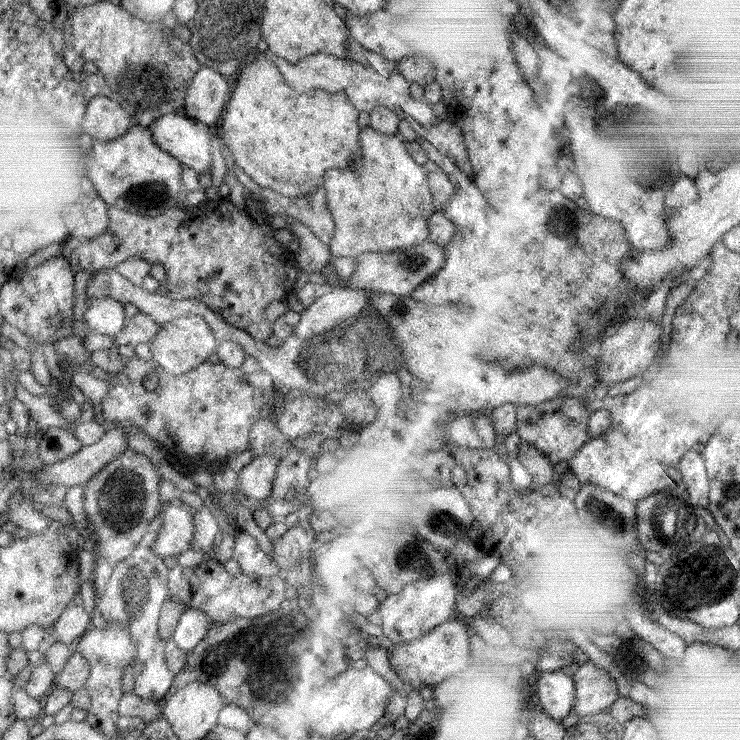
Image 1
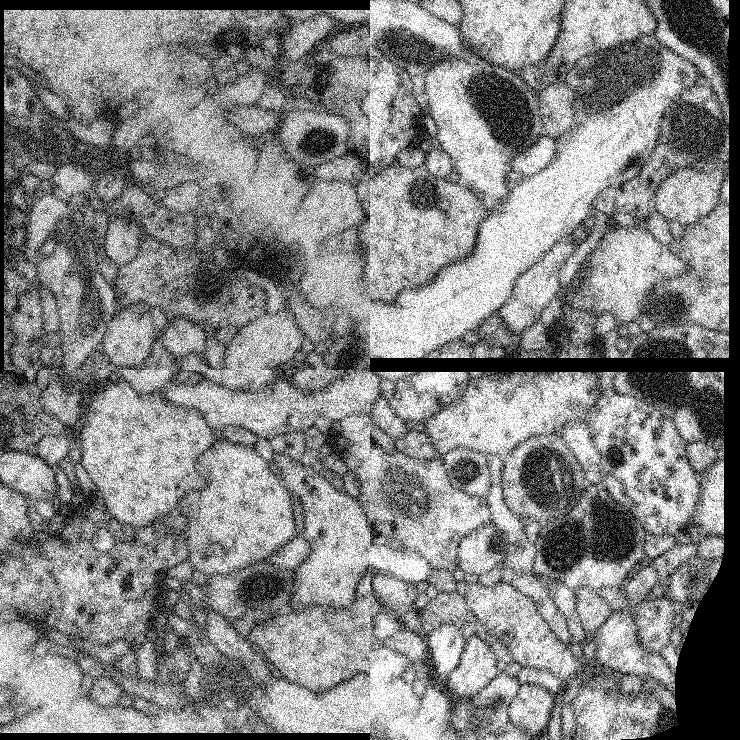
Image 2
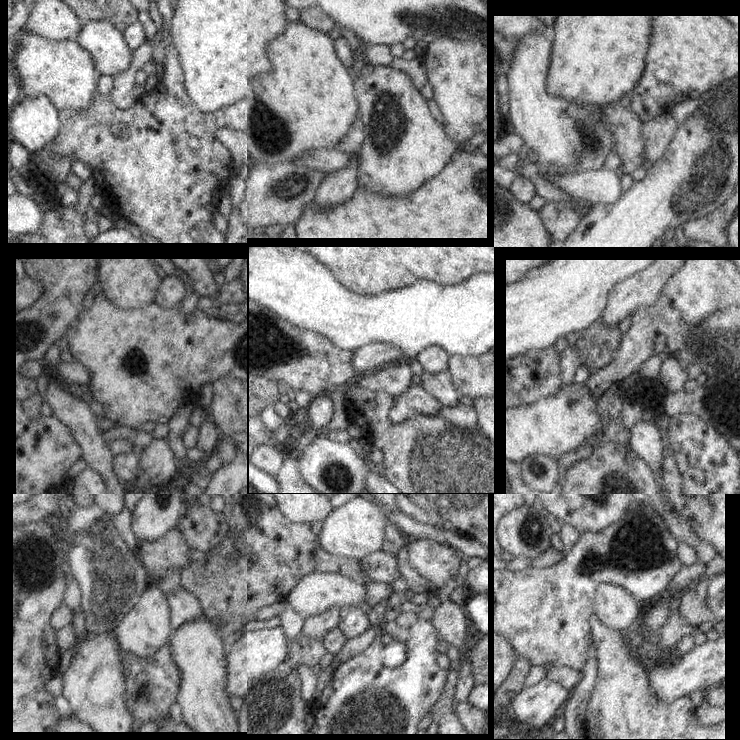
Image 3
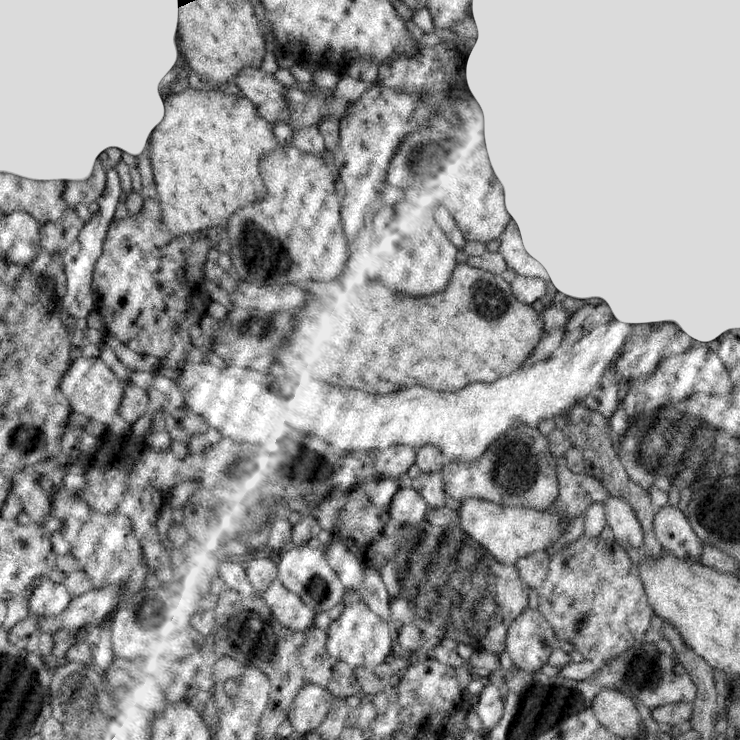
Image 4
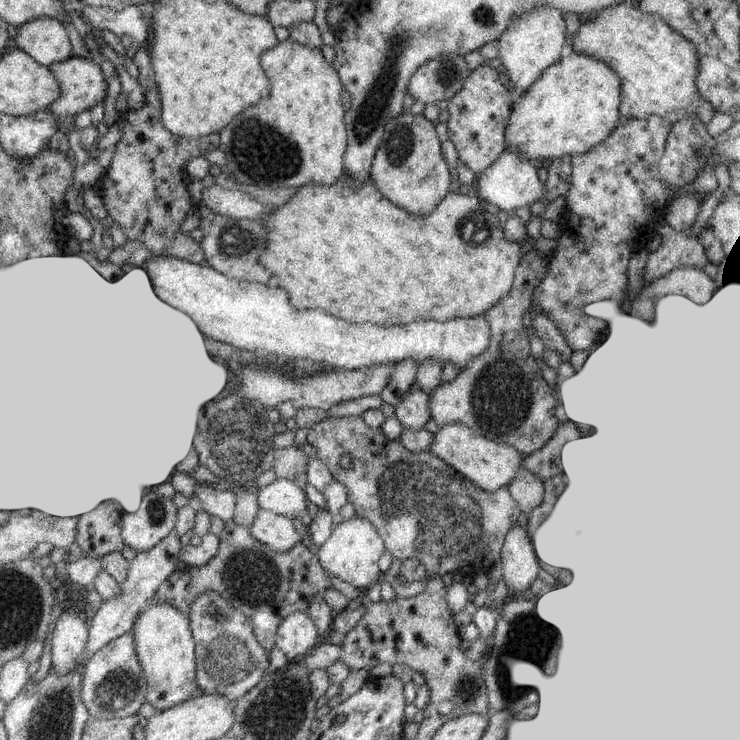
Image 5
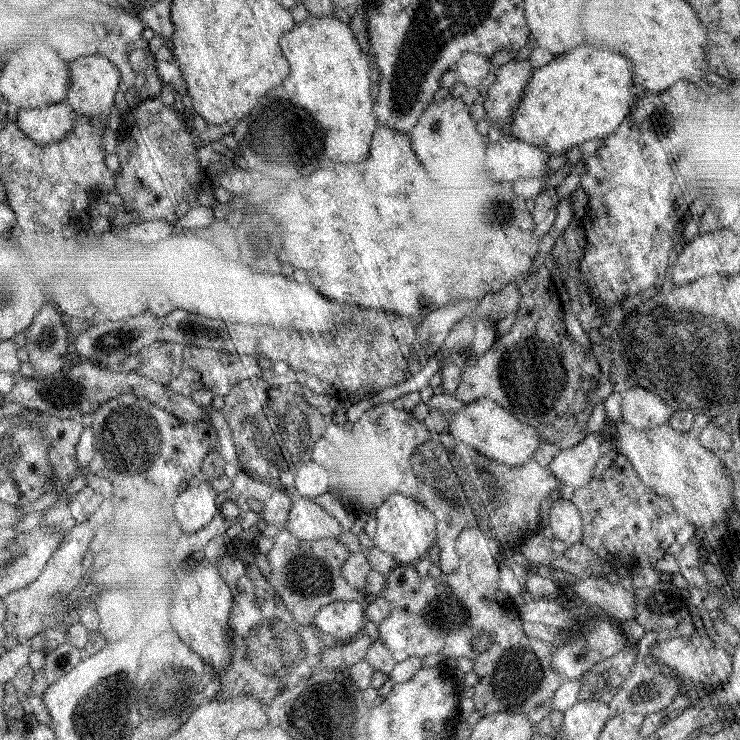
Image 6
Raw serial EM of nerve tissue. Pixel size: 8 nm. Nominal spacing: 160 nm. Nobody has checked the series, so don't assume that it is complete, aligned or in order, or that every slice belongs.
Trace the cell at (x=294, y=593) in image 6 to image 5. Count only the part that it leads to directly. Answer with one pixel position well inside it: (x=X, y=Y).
(x=267, y=586)

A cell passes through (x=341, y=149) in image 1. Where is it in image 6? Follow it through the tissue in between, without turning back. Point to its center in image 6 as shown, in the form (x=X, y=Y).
(x=228, y=47)

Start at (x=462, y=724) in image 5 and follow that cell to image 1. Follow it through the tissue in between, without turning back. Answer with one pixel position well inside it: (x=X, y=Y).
(x=595, y=691)

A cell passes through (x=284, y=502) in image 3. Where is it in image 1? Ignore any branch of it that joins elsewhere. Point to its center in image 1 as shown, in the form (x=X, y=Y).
(x=394, y=558)

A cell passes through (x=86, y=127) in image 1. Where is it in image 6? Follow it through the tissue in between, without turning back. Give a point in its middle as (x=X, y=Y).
(x=72, y=39)

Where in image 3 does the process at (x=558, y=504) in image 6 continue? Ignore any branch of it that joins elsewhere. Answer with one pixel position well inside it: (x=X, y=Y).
(x=524, y=533)

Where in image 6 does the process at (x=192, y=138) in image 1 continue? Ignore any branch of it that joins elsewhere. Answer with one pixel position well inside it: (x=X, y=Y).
(x=93, y=79)

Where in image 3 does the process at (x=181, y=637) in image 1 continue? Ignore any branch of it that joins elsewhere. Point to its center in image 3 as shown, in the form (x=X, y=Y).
(x=157, y=514)

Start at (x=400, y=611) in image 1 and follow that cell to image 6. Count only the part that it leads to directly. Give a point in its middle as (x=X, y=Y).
(x=402, y=527)

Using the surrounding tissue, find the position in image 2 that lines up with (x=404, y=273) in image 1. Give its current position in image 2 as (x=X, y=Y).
(x=280, y=593)

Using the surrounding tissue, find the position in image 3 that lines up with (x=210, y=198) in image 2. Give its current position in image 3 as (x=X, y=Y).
(x=238, y=497)

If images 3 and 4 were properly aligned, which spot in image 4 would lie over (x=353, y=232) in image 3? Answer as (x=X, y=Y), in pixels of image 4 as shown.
(x=360, y=352)

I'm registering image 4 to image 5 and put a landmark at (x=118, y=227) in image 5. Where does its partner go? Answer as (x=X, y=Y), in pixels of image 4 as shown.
(x=113, y=318)

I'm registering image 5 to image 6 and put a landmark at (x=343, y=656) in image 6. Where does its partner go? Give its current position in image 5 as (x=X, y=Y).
(x=295, y=667)

